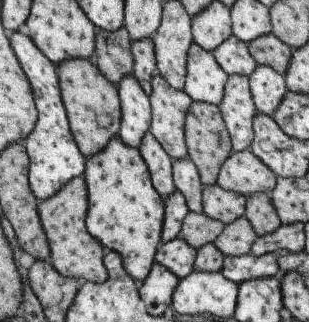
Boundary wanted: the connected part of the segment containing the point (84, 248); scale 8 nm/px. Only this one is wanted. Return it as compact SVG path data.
M83 177L73 178L49 199L39 201L38 214L50 245L49 262L63 276L83 283L103 283L108 278L103 245L86 228L88 191Z

